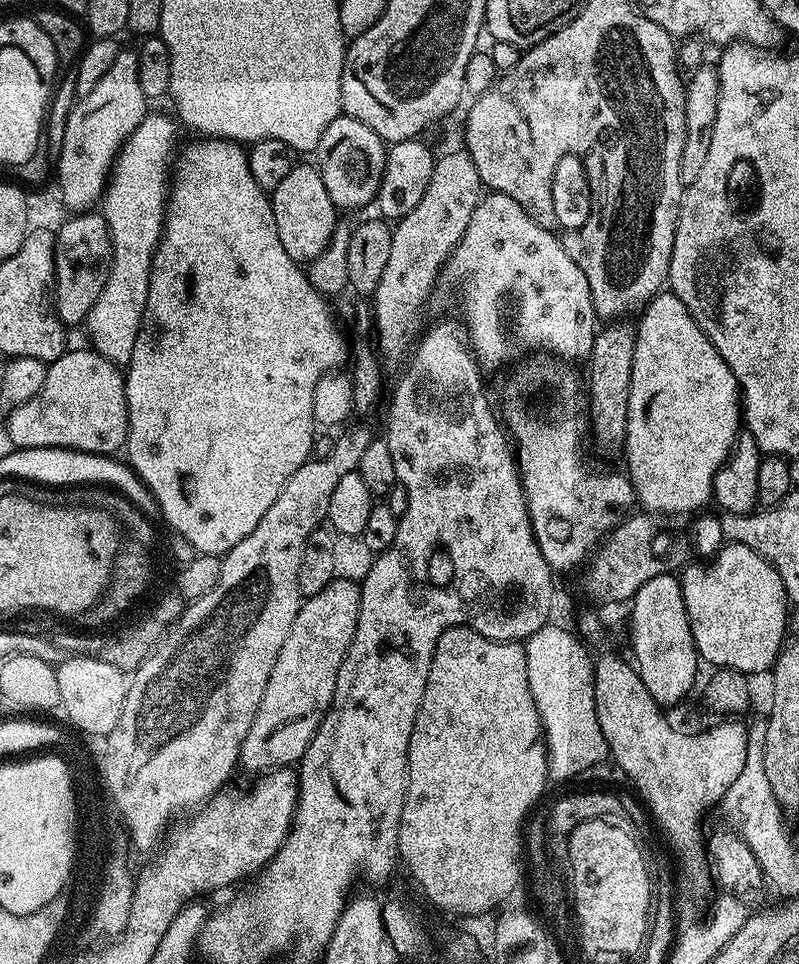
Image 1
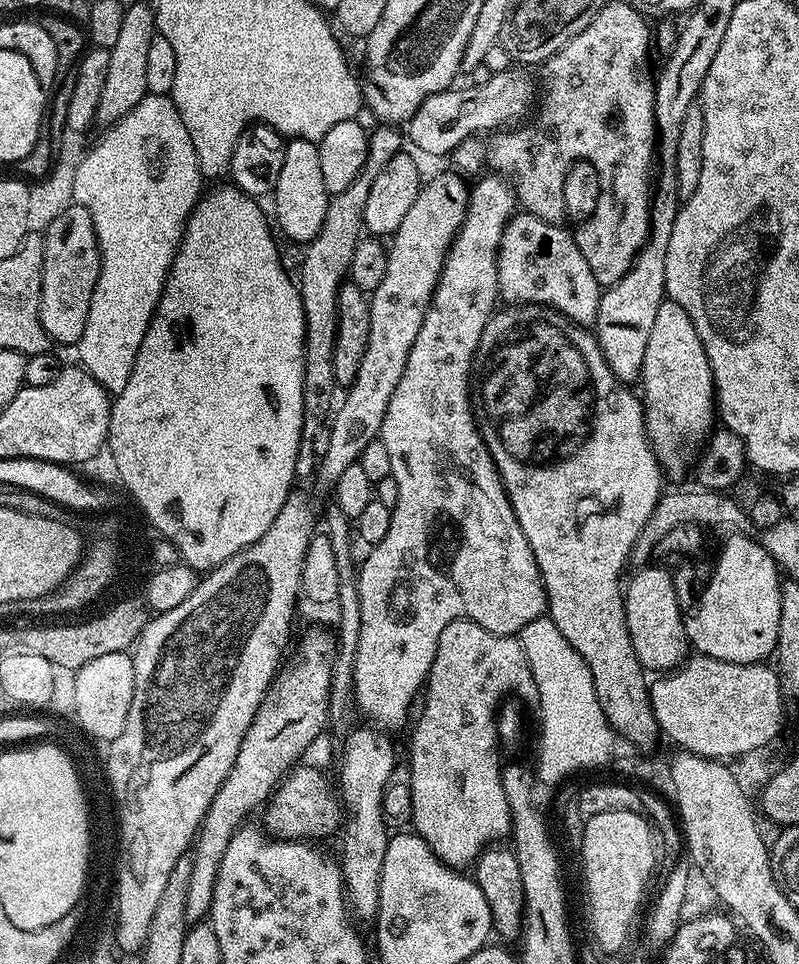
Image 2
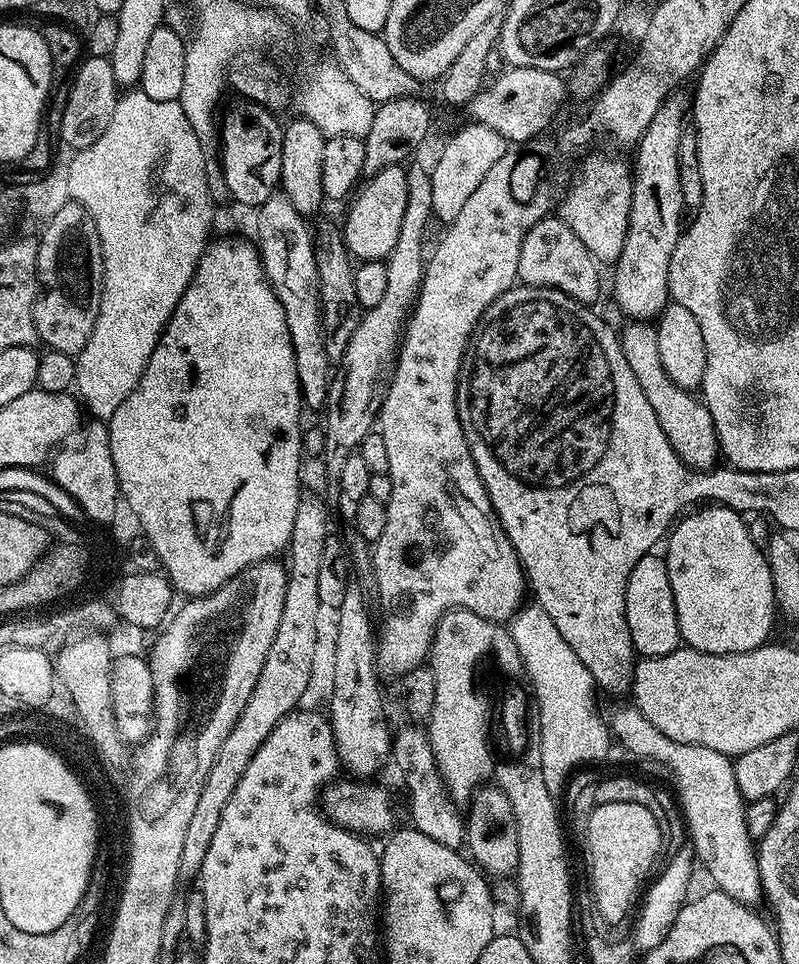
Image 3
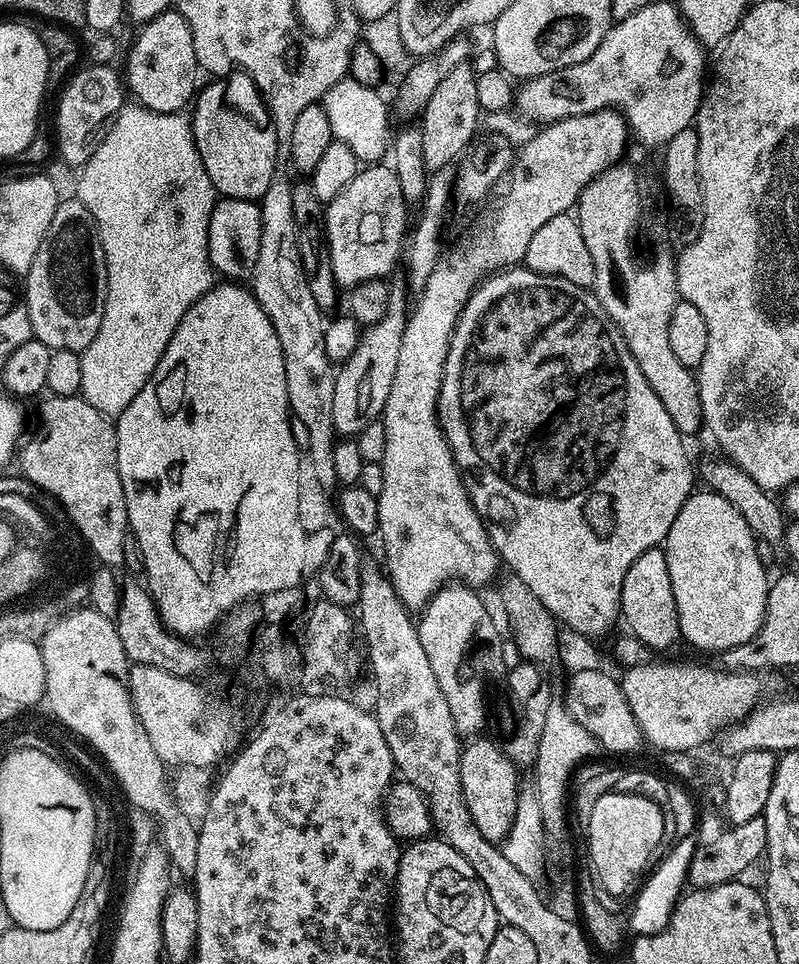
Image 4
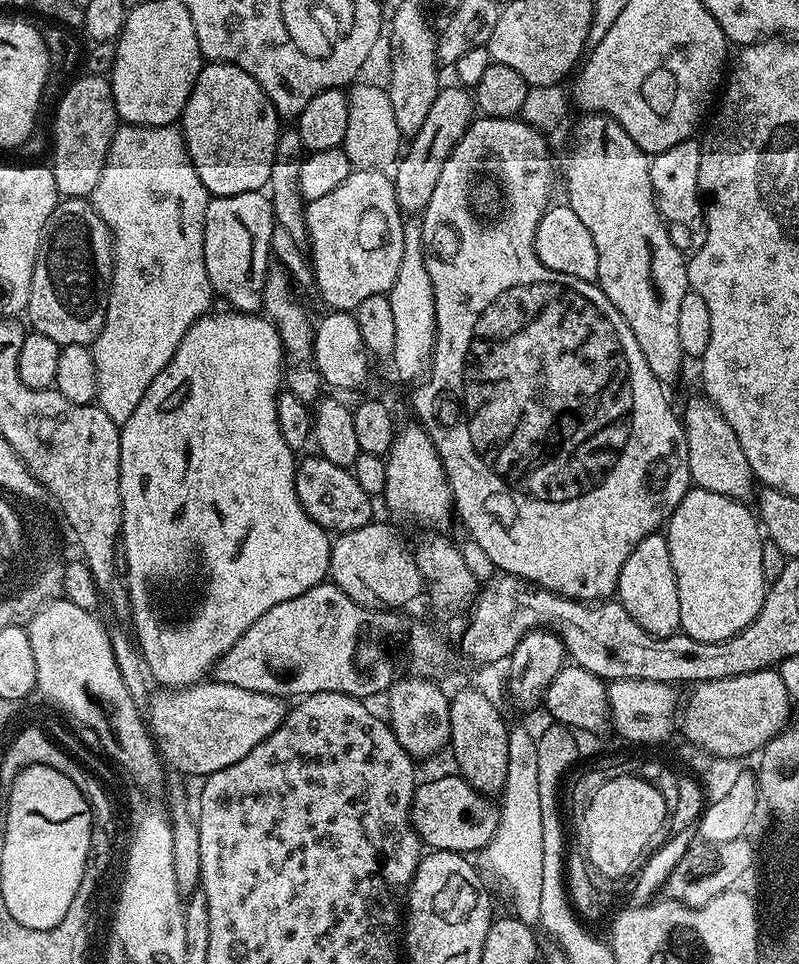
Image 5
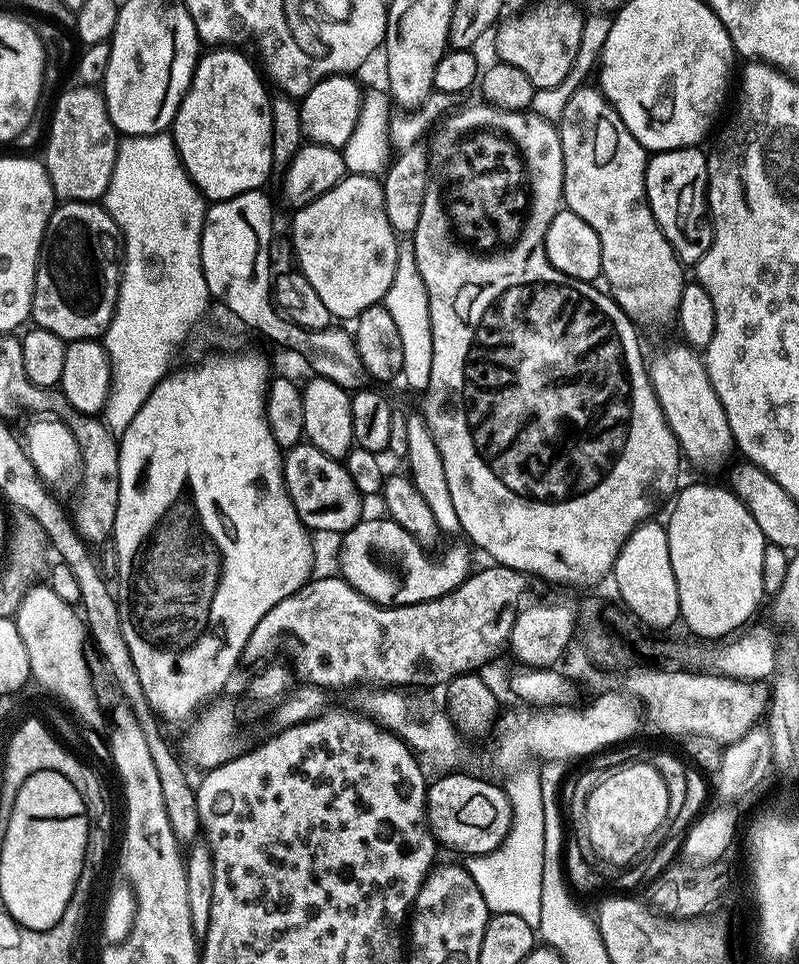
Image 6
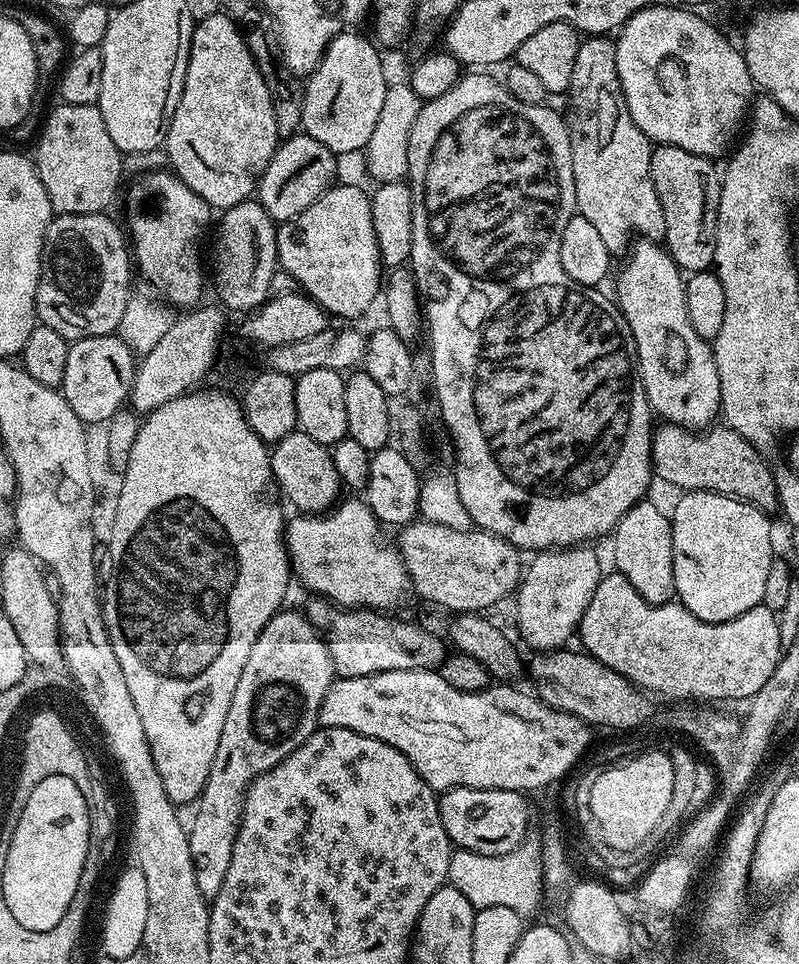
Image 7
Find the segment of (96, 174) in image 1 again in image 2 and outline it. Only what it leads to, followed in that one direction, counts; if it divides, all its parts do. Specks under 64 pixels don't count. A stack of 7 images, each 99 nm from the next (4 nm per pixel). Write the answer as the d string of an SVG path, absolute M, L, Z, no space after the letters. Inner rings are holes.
M151 3L128 4L122 18L122 31L118 33L118 42L110 49L110 70L106 70L106 86L102 86L102 98L94 117L97 125L111 126L118 123L144 96L149 95L146 86L146 57L150 42L157 36L156 14Z

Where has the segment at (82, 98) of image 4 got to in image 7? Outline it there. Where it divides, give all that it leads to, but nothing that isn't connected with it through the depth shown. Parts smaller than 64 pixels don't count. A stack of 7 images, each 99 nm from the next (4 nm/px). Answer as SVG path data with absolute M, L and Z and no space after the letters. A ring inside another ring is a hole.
M57 103L57 108L48 116L44 129L40 132L40 141L36 144L34 163L36 173L40 175L42 186L46 186L46 194L56 214L94 214L104 212L112 204L116 191L120 188L120 160L122 153L114 146L114 138L110 138L110 130L106 130L106 122L102 118L96 104Z

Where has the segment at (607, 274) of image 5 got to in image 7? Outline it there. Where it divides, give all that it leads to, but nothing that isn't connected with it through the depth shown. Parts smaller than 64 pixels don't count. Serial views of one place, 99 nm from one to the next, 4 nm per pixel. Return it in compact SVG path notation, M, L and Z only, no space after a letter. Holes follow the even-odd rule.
M604 36L581 39L578 58L574 58L574 74L570 74L566 99L570 158L574 166L574 198L578 215L586 218L586 222L591 222L594 230L602 234L602 243L610 254L627 253L630 241L637 234L659 241L664 234L664 219L662 202L658 202L658 194L654 190L650 174L650 158L654 145L646 134L642 134L642 130L638 130L634 118L630 118L630 110L624 101L616 69L616 46L611 39Z

